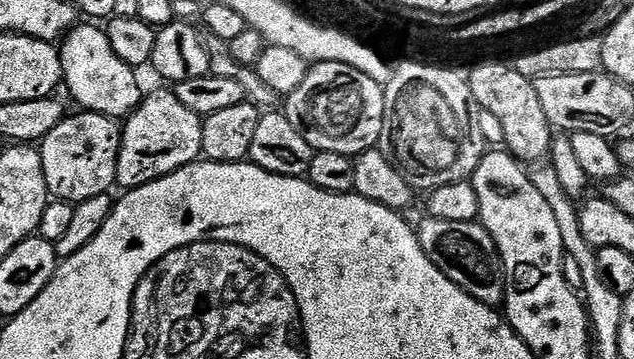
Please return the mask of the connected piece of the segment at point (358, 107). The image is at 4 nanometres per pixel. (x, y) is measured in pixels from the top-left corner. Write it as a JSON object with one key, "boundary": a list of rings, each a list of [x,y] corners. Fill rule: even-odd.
{"boundary":[[[323,62],[310,67],[307,78],[303,78],[301,85],[290,96],[284,97],[283,111],[286,118],[307,138],[314,152],[334,152],[357,157],[368,148],[378,147],[382,143],[383,110],[385,109],[385,89],[375,78],[367,78],[359,70],[347,66],[343,62]]]}

